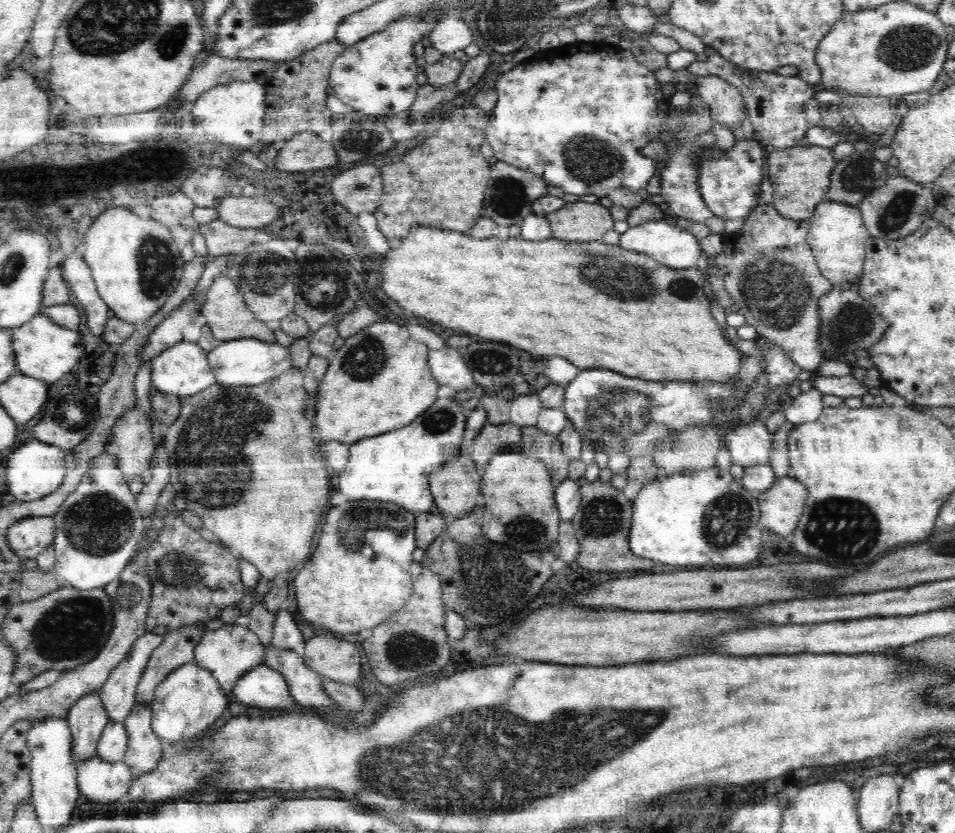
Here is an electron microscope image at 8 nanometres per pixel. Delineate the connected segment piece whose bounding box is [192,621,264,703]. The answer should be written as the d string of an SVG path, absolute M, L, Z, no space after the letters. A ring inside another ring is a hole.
M243 621L224 623L221 628L204 633L193 652L192 662L200 668L207 668L215 676L231 703L234 701L231 697L236 680L240 680L244 672L264 663L264 645L259 641L259 636L252 632Z

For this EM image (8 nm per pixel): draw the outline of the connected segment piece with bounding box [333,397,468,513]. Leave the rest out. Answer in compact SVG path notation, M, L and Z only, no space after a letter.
M437 398L416 420L392 432L366 437L349 448L349 462L344 472L333 476L335 488L348 500L384 500L400 504L411 511L435 511L435 501L429 490L432 472L460 454L460 444L466 431L468 412L452 398Z

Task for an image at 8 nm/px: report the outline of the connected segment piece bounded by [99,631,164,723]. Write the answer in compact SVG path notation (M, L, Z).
M147 631L134 642L124 660L112 670L99 691L109 721L116 723L126 721L136 704L136 687L143 677L150 655L162 642L164 642L163 635Z

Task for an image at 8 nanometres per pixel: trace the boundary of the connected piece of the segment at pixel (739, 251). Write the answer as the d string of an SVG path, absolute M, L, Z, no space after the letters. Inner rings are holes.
M772 204L758 205L744 218L742 229L724 234L723 251L710 259L723 276L726 291L734 299L734 308L745 318L745 324L754 326L758 336L766 337L780 347L796 365L807 370L817 370L826 358L818 345L820 334L820 298L832 290L832 283L821 275L814 253L807 244L809 220L788 220Z

